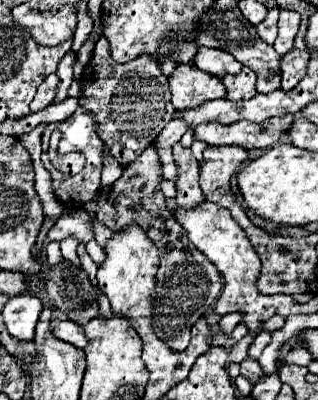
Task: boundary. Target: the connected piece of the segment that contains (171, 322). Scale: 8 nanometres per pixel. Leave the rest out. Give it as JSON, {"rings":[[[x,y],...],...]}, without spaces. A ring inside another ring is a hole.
{"rings":[[[150,146],[134,164],[130,164],[130,168],[124,168],[122,178],[118,178],[110,190],[108,202],[94,214],[94,218],[106,224],[112,232],[120,232],[120,228],[128,224],[138,224],[158,246],[160,268],[156,274],[152,328],[172,352],[182,352],[190,344],[190,328],[218,300],[222,292],[222,276],[218,268],[188,240],[184,228],[174,220],[166,206],[166,198],[160,192],[160,180],[160,160],[154,152],[154,146]]]}

